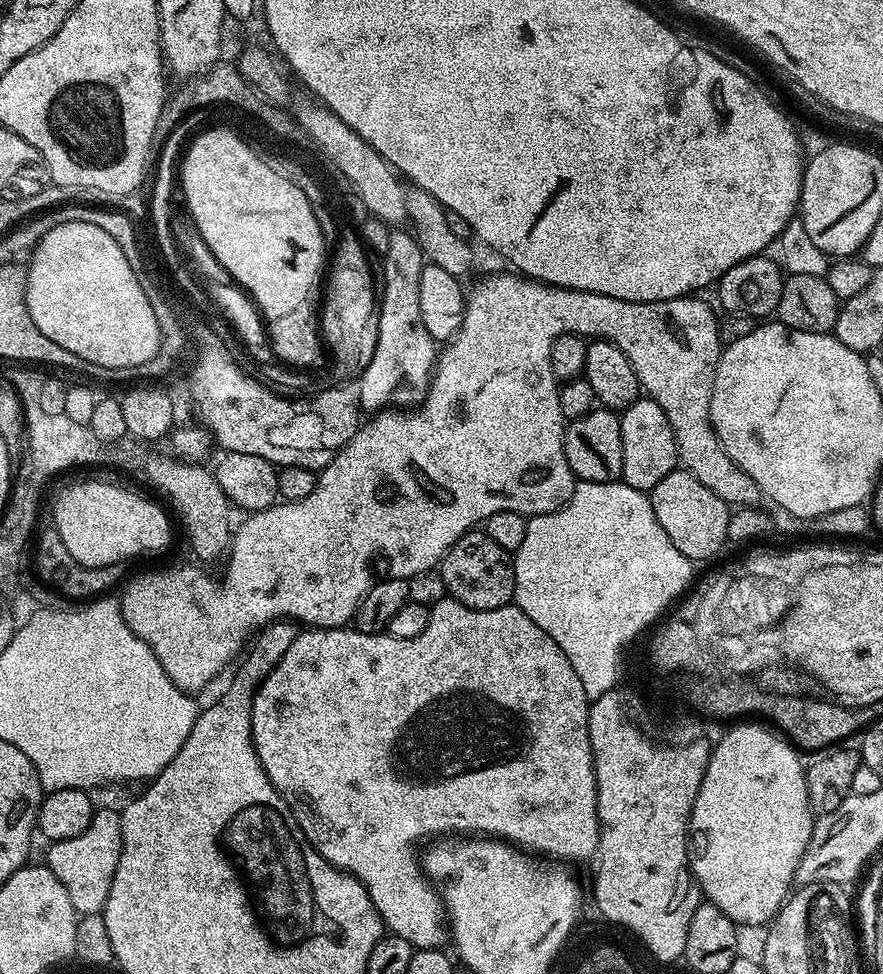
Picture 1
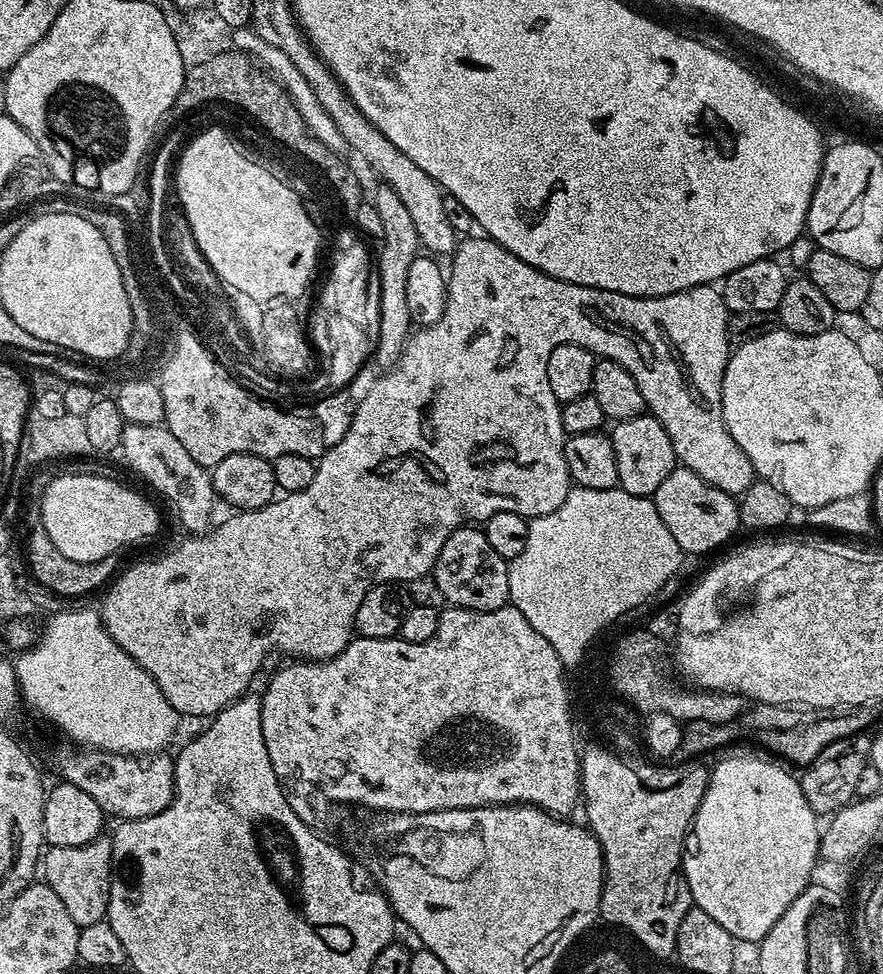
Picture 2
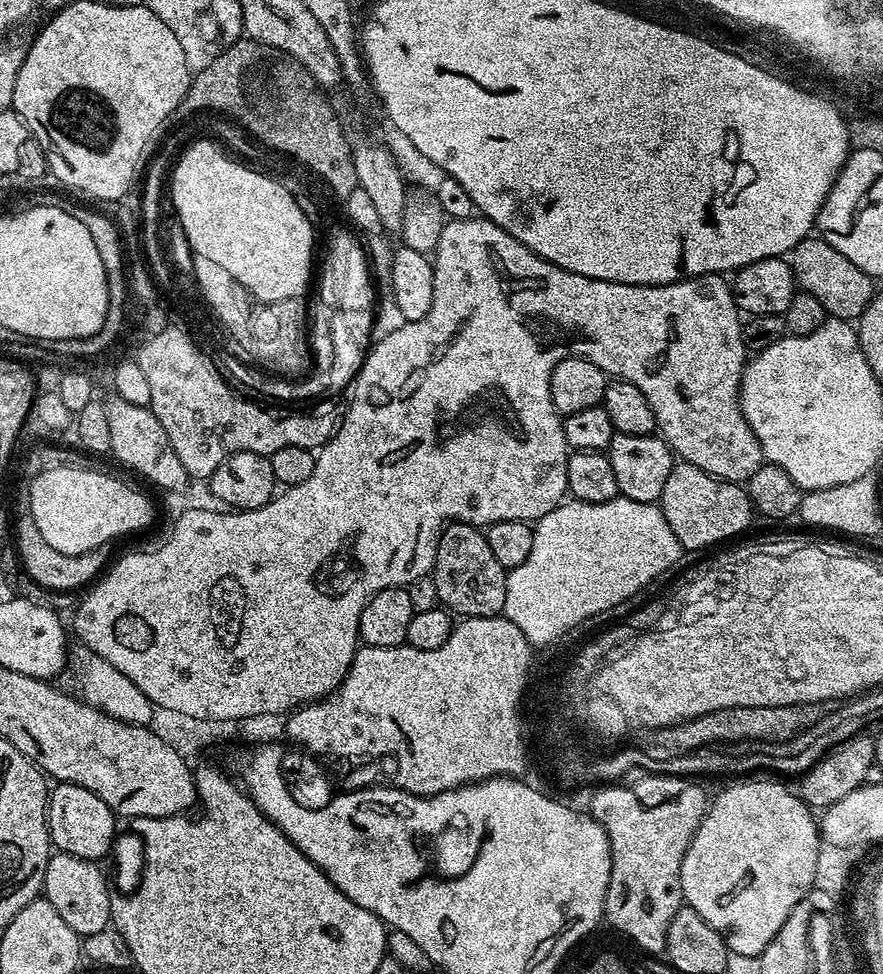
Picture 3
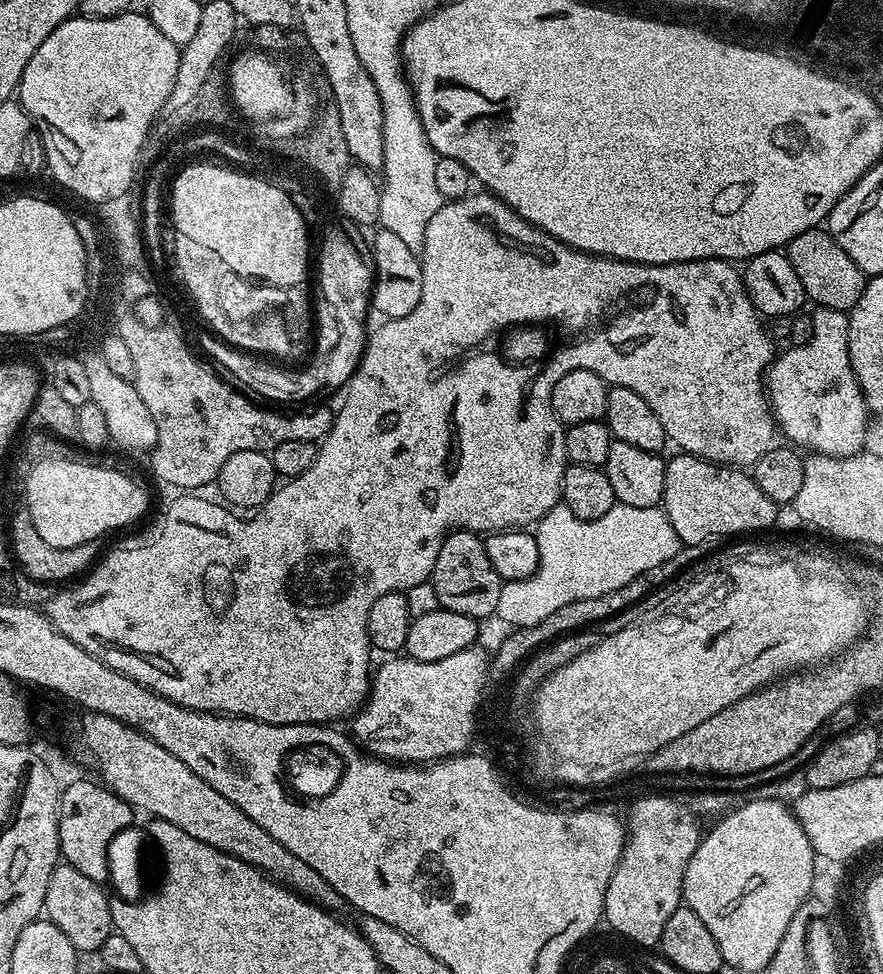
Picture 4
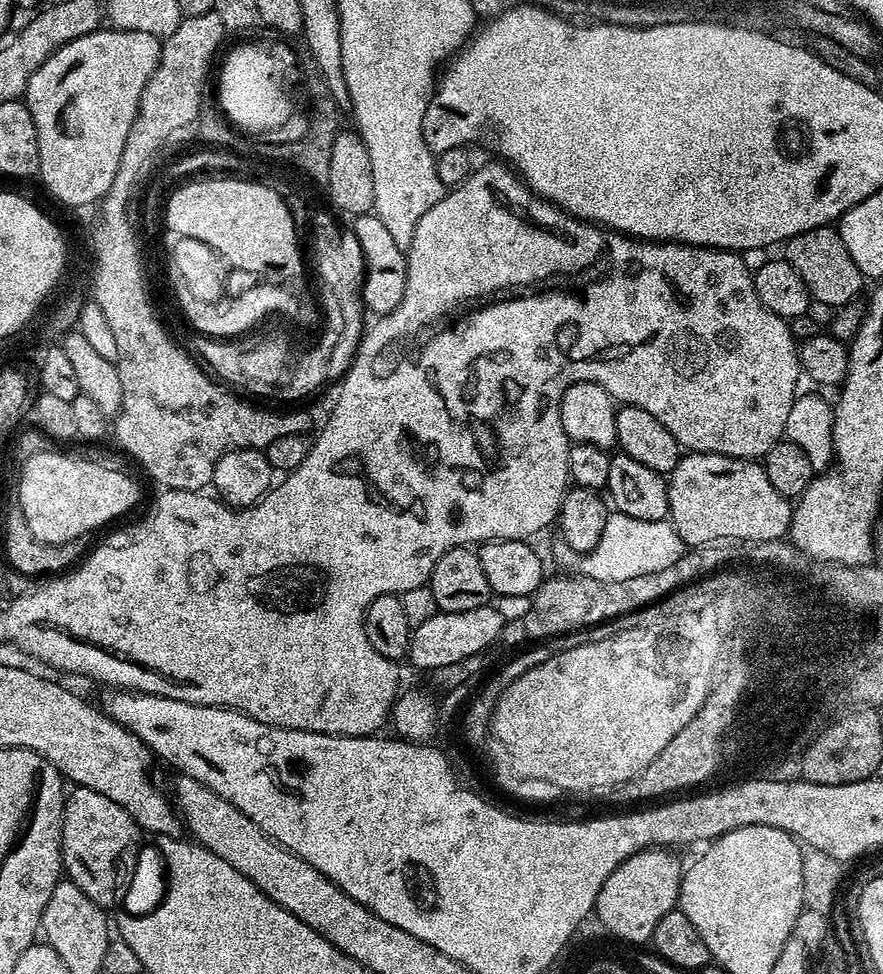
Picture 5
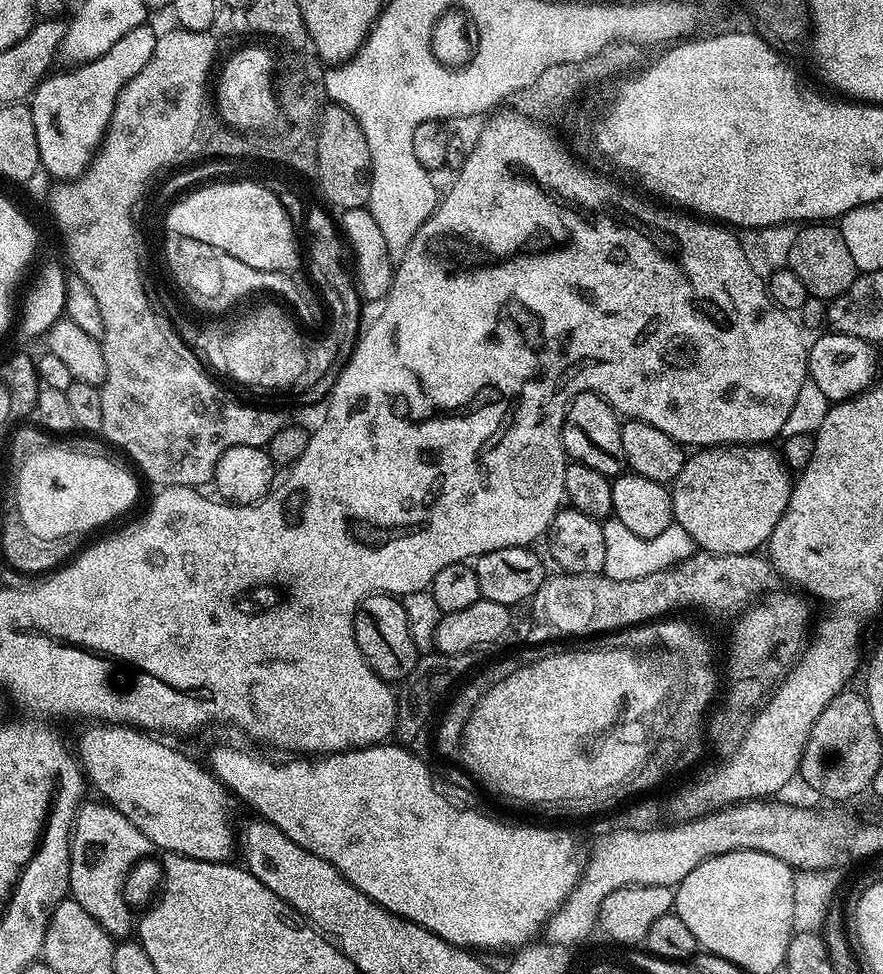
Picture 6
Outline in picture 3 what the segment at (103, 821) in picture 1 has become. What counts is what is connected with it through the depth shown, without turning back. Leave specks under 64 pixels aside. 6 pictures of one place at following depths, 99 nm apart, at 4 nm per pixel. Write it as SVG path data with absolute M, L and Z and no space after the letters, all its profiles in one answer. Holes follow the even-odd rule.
M56 852L49 855L44 886L42 889L43 899L50 901L54 910L62 914L66 926L81 936L98 934L98 930L109 927L112 919L112 897L110 880L104 877L101 865L94 860L74 858L74 854Z

